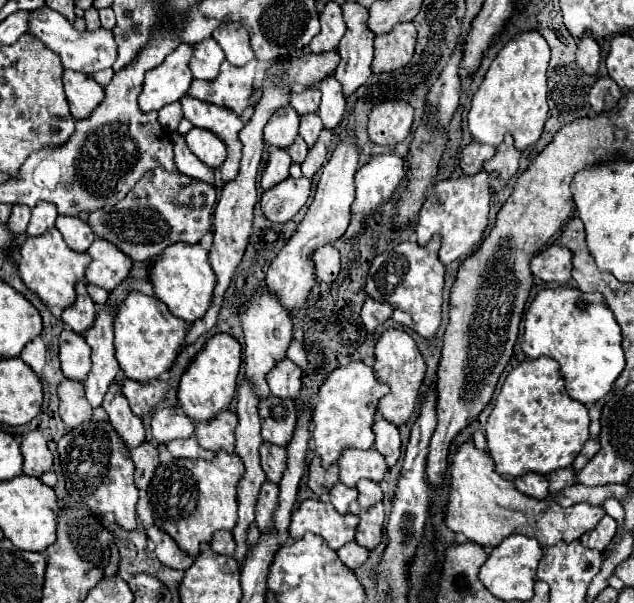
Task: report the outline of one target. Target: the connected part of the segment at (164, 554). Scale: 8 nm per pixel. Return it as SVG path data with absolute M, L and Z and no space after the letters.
M149 526L145 528L149 540L155 542L155 554L157 554L157 560L173 570L187 570L191 564L193 564L193 558L185 552L181 552L181 548L177 548L175 540L171 540L163 530L155 528L155 526Z

